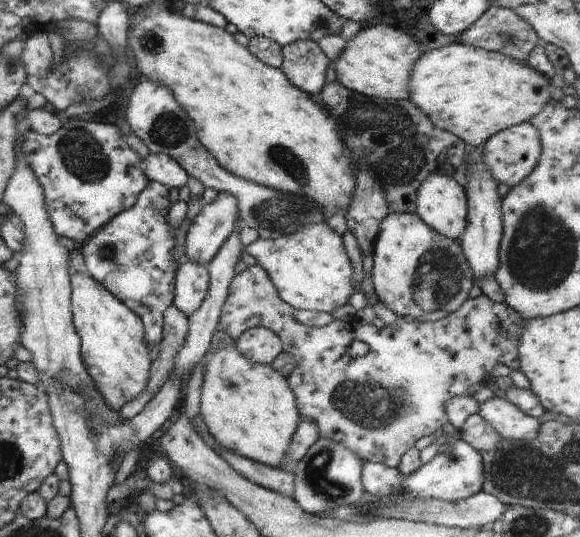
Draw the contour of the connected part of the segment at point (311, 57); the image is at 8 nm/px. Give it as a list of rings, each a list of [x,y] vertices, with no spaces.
[[[310,39],[296,40],[282,46],[282,53],[280,68],[288,81],[304,93],[319,97],[326,85],[326,69],[331,62],[320,46]]]

